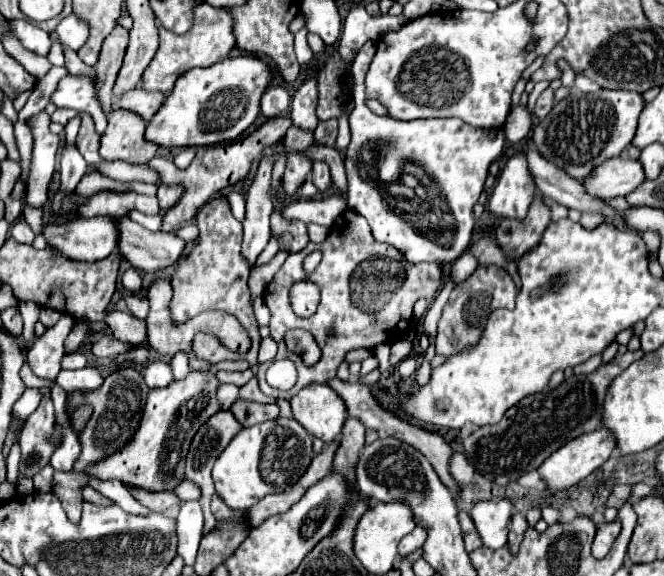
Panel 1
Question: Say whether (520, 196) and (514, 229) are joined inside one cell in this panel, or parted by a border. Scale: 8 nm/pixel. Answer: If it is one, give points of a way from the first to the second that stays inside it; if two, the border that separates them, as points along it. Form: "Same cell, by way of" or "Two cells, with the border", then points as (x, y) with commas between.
Two cells, with the border (502, 218), (523, 220), (526, 217), (526, 214), (528, 213), (528, 208), (532, 203), (532, 198), (534, 197), (534, 194), (537, 193)

